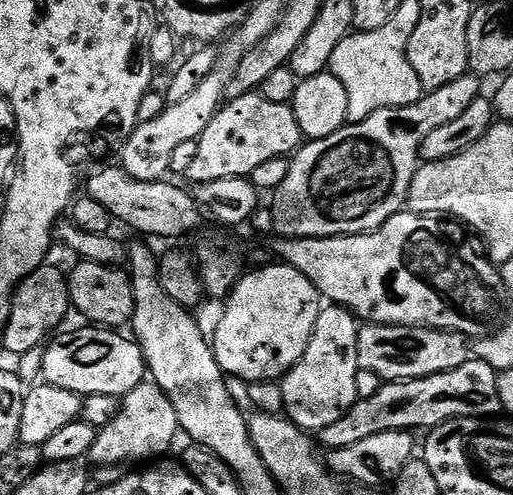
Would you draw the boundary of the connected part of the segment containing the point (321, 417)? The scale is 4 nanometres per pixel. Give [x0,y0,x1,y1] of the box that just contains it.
[282,304,361,431]

